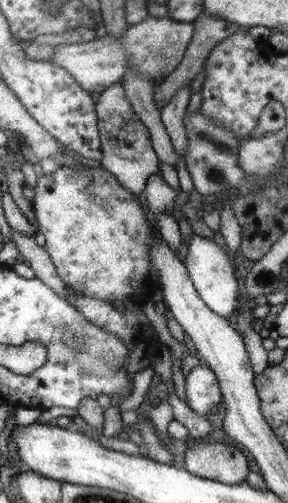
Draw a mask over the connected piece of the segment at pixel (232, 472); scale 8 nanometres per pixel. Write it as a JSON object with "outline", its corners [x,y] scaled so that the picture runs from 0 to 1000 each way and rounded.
{"outline":[[[726,873],[642,899],[639,932],[681,948],[771,958],[778,964],[861,956],[865,917],[819,883]]]}

